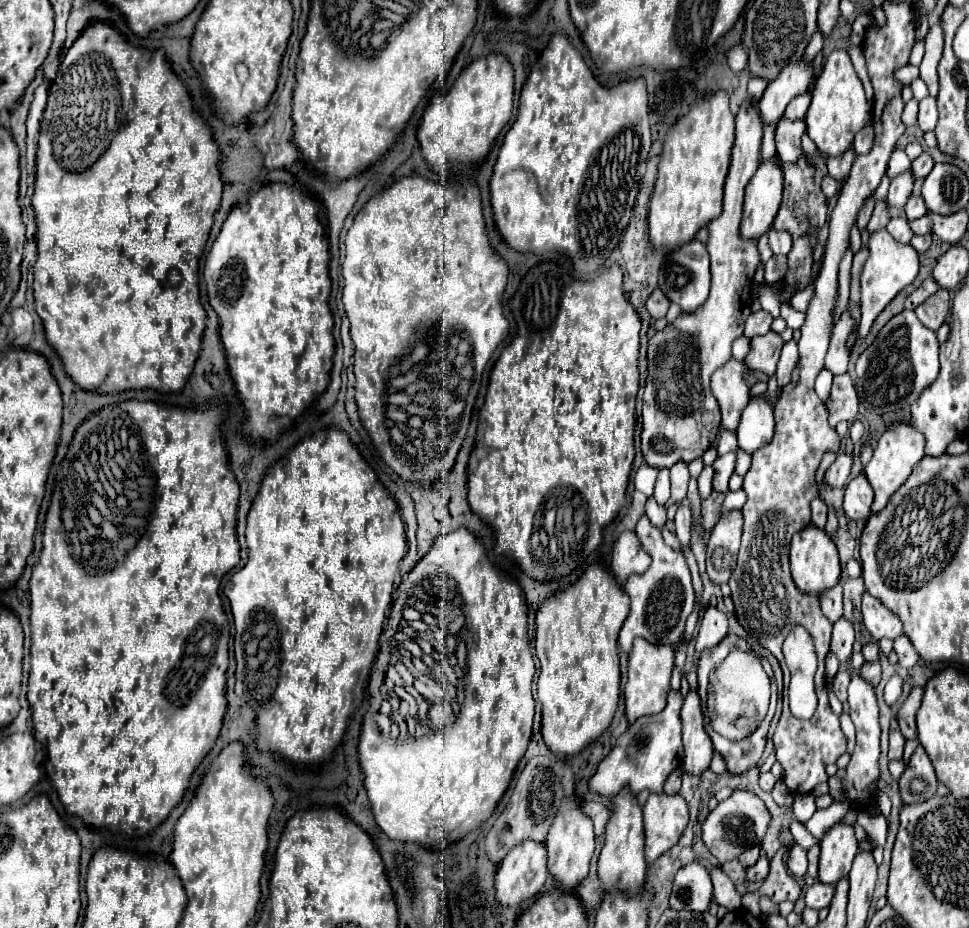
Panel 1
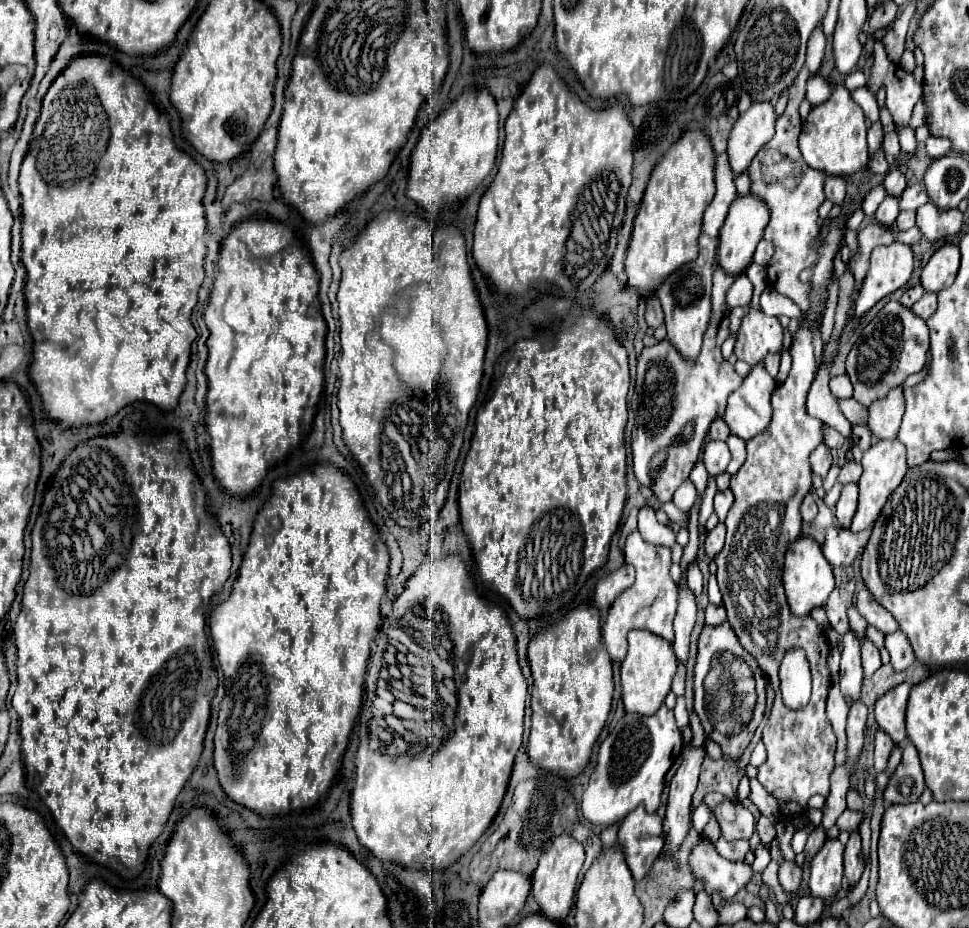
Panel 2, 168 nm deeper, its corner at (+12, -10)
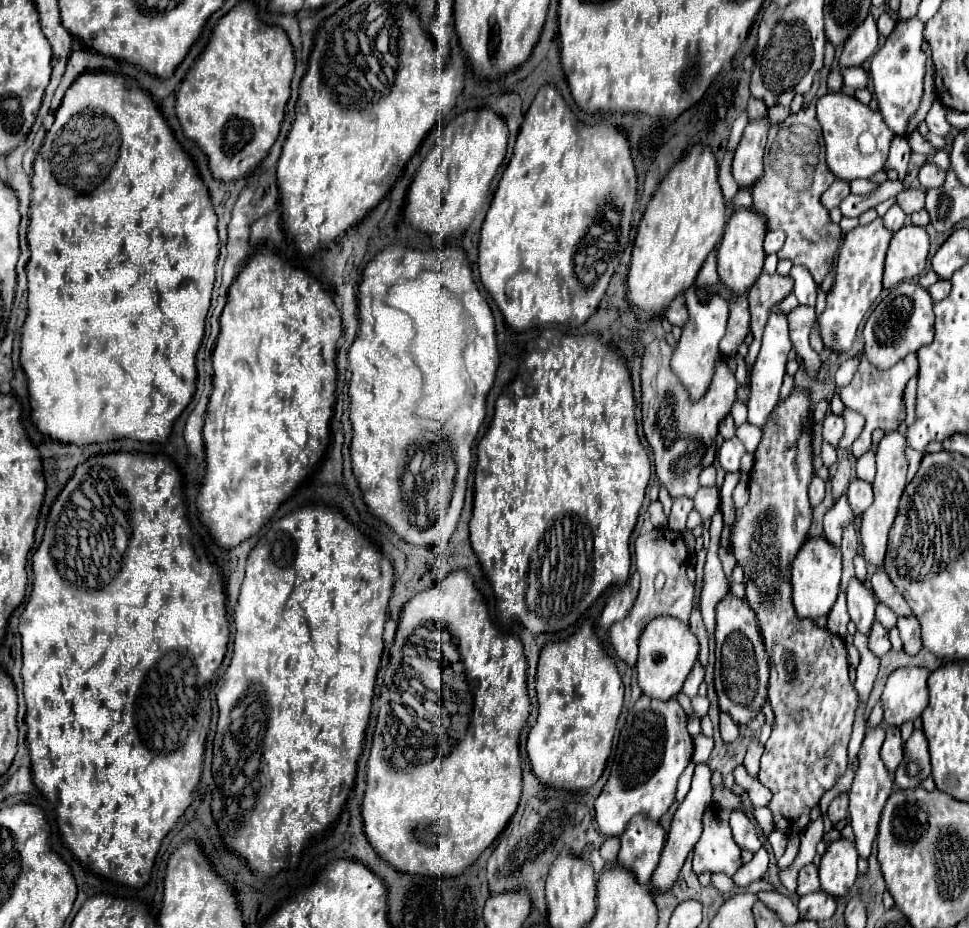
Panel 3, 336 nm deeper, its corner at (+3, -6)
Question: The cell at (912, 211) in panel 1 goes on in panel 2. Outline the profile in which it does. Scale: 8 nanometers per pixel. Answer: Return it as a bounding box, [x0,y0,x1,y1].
[900,184,928,210]

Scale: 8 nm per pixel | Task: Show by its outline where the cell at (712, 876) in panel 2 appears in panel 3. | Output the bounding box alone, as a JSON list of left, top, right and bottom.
[693,804,741,876]

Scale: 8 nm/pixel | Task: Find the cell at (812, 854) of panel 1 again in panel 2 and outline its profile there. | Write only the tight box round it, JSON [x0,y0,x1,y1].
[806,826,826,858]

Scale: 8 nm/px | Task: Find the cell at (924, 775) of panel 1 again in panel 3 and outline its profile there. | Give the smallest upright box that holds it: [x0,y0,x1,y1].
[895,730,931,790]

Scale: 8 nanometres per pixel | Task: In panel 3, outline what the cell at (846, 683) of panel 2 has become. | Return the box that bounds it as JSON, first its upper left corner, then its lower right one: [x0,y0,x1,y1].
[847,578,875,636]

